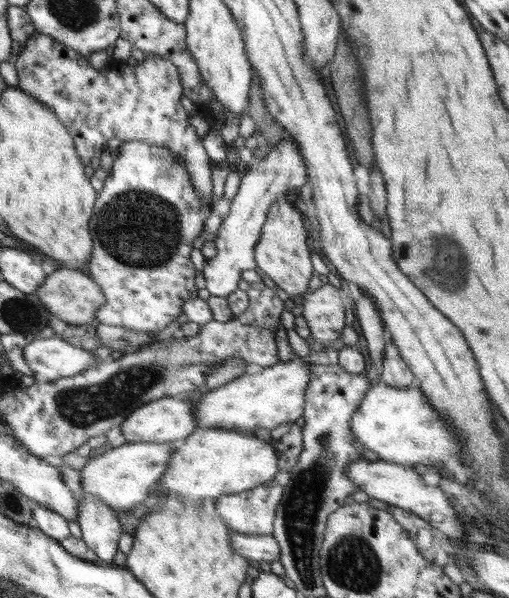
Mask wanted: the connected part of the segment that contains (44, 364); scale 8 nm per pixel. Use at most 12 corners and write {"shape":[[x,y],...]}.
{"shape":[[62,337],[23,350],[36,377],[69,377],[97,365],[94,350]]}

